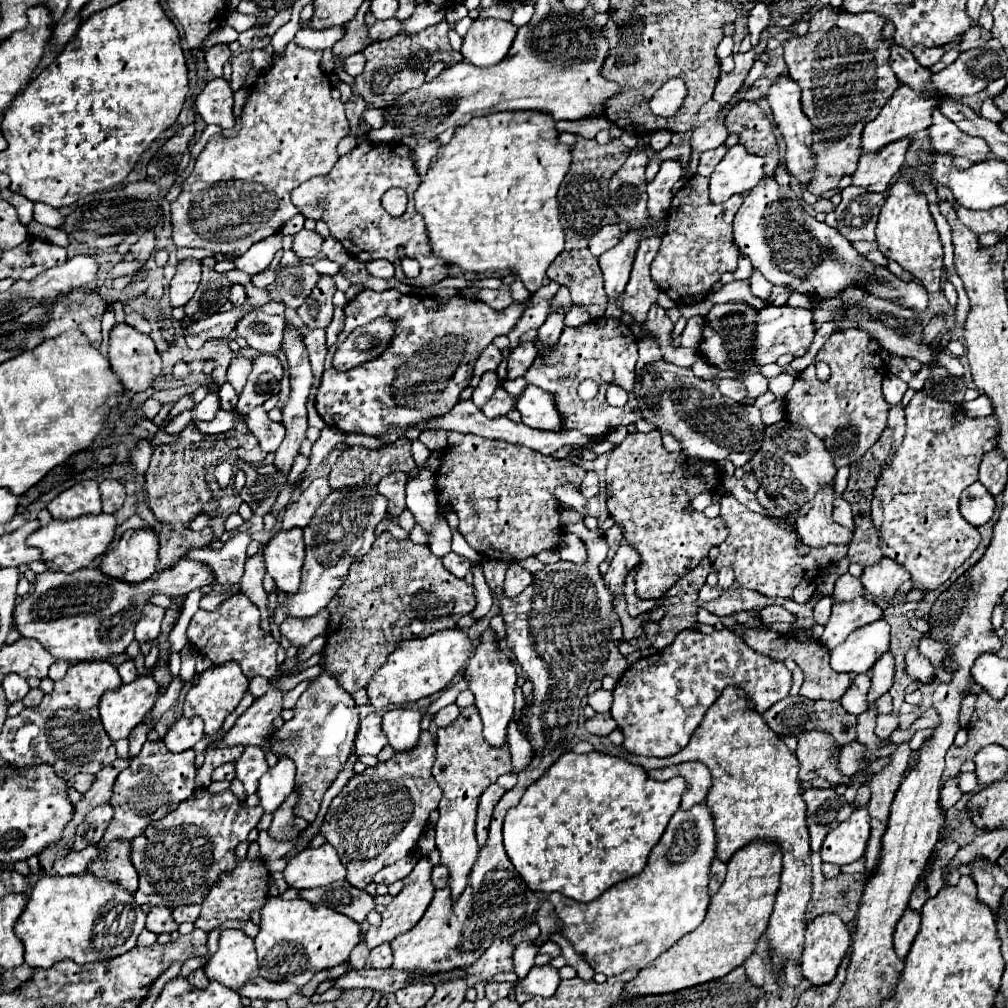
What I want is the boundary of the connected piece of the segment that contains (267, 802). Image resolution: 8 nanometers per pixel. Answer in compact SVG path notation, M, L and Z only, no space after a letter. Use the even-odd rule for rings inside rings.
M284 756L260 778L256 794L266 814L272 814L276 808L280 808L280 804L284 804L284 800L288 800L288 796L294 792L294 772L296 766Z

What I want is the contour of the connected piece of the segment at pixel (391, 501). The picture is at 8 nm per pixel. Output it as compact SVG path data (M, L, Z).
M392 472L388 476L384 476L376 490L388 500L388 512L392 514L400 514L404 508L406 508L406 502L404 502L404 490L406 490L406 476L404 472Z

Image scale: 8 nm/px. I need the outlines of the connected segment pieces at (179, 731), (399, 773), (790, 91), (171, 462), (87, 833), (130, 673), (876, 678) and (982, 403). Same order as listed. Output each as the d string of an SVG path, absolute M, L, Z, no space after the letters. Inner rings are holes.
M200 716L196 718L180 718L176 724L170 726L168 734L164 736L164 744L168 746L170 752L178 754L184 752L188 748L192 748L202 736L204 736L204 724L200 720Z
M422 730L420 740L414 748L396 752L388 762L380 762L374 768L366 768L362 774L354 774L350 778L350 782L342 788L342 792L332 800L332 804L324 816L320 834L326 838L326 842L330 842L334 846L342 864L348 868L346 880L352 886L364 890L372 882L372 878L378 870L382 870L384 866L390 866L414 852L414 848L426 828L430 812L438 808L438 802L442 798L442 790L430 772L430 768L434 764L434 754L436 754L434 736L430 734L430 730Z
M780 74L772 86L768 88L768 94L766 94L766 100L772 108L772 114L774 114L774 120L776 120L776 126L786 142L786 166L788 166L788 172L792 176L796 176L800 180L800 184L806 184L810 178L812 178L812 152L810 152L810 134L814 130L810 118L802 112L802 106L800 106L800 86L790 78L790 76L784 76Z
M236 420L232 432L208 436L202 434L194 424L188 424L174 444L158 444L154 446L154 454L150 460L150 466L146 470L146 496L148 506L164 522L164 528L160 532L160 568L168 568L168 564L174 564L184 556L184 548L204 548L212 542L212 528L206 526L200 532L194 532L190 528L190 522L194 516L198 516L204 508L214 504L210 484L206 480L206 470L210 466L216 466L226 454L232 450L244 446L252 448L256 442L256 436L248 432L248 426L244 420Z
M100 804L96 806L78 826L76 830L76 838L74 838L74 850L84 850L90 844L100 842L102 834L106 832L108 824L112 820L112 808L110 804Z
M128 660L126 664L122 662L122 664L118 666L118 672L120 672L120 676L122 676L122 682L132 682L132 680L138 676L138 670L136 670L136 666L134 666L134 660Z
M888 652L884 654L872 668L872 688L870 688L870 704L876 700L876 696L888 692L892 688L894 678L894 656Z
M982 394L982 396L978 396L976 400L972 400L972 402L964 402L962 404L962 408L964 408L964 412L966 412L966 416L970 416L970 418L980 418L980 416L988 416L990 412L992 412L992 404L988 404L988 398Z

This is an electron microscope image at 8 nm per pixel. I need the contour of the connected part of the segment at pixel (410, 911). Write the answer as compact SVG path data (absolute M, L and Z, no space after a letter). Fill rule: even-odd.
M422 856L418 860L418 864L414 866L414 870L404 878L404 888L398 896L394 896L394 900L384 908L382 912L382 922L380 926L370 926L366 932L366 946L368 948L376 948L384 942L392 942L398 934L408 932L410 928L416 926L416 922L422 918L422 914L426 912L432 896L434 896L434 886L430 882L430 872L432 872L432 864L428 862L428 856Z

